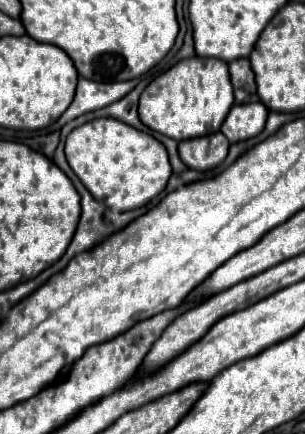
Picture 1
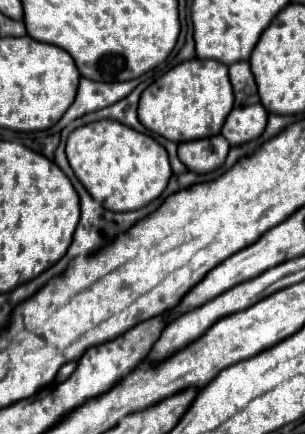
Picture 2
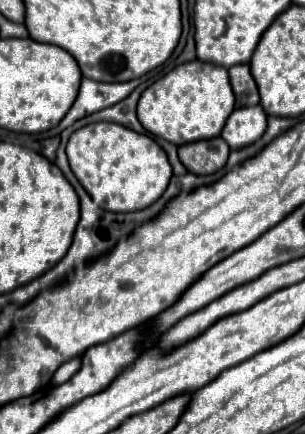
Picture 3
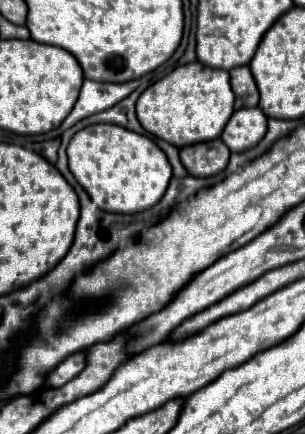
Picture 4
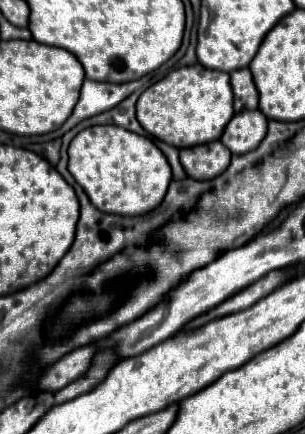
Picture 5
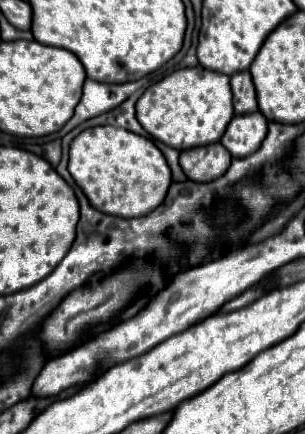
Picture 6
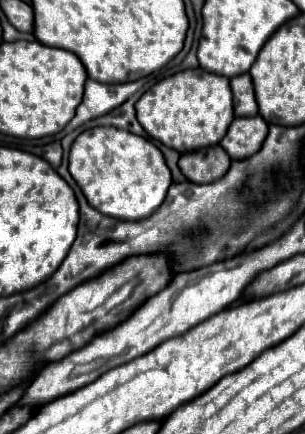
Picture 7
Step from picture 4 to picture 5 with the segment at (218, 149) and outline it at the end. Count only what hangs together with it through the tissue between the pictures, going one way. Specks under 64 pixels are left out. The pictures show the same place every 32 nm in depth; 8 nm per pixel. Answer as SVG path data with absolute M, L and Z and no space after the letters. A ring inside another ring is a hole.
M220 140L180 150L180 162L190 178L210 180L222 174L230 164L230 152Z

